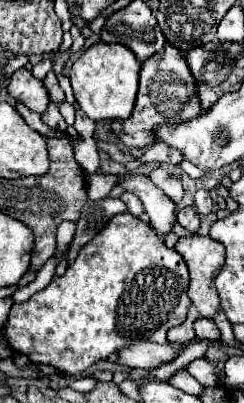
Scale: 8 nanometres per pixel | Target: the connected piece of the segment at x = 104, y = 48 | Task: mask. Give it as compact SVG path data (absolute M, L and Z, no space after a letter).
M95 42L73 62L69 78L79 108L91 120L103 120L103 118L125 120L131 116L135 104L139 72L141 72L141 62L135 58L135 54L131 54L131 50L127 50L127 46Z

